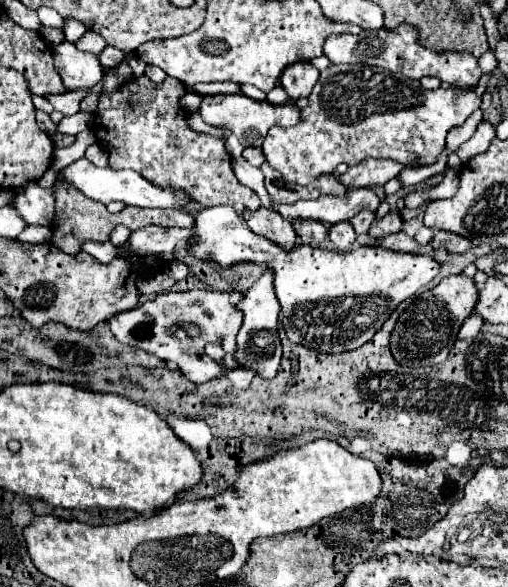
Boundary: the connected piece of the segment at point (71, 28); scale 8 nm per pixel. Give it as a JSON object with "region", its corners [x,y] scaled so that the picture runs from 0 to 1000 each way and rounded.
{"region":[[[128,32],[128,46],[124,46],[124,53],[128,53],[132,70],[140,70],[140,73],[148,73],[156,63],[163,63],[163,56],[171,56],[167,43],[156,39],[156,36],[144,36],[144,32]]]}

